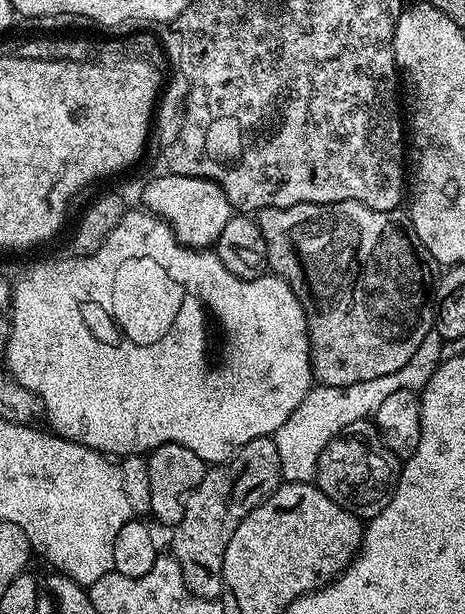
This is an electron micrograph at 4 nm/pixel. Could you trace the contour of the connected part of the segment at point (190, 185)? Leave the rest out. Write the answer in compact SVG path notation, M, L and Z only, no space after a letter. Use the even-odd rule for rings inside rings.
M173 172L163 175L154 177L145 186L143 207L161 220L167 220L173 234L187 248L211 249L218 234L222 234L226 222L230 222L234 214L232 203L226 198L222 186L206 178L194 178Z

